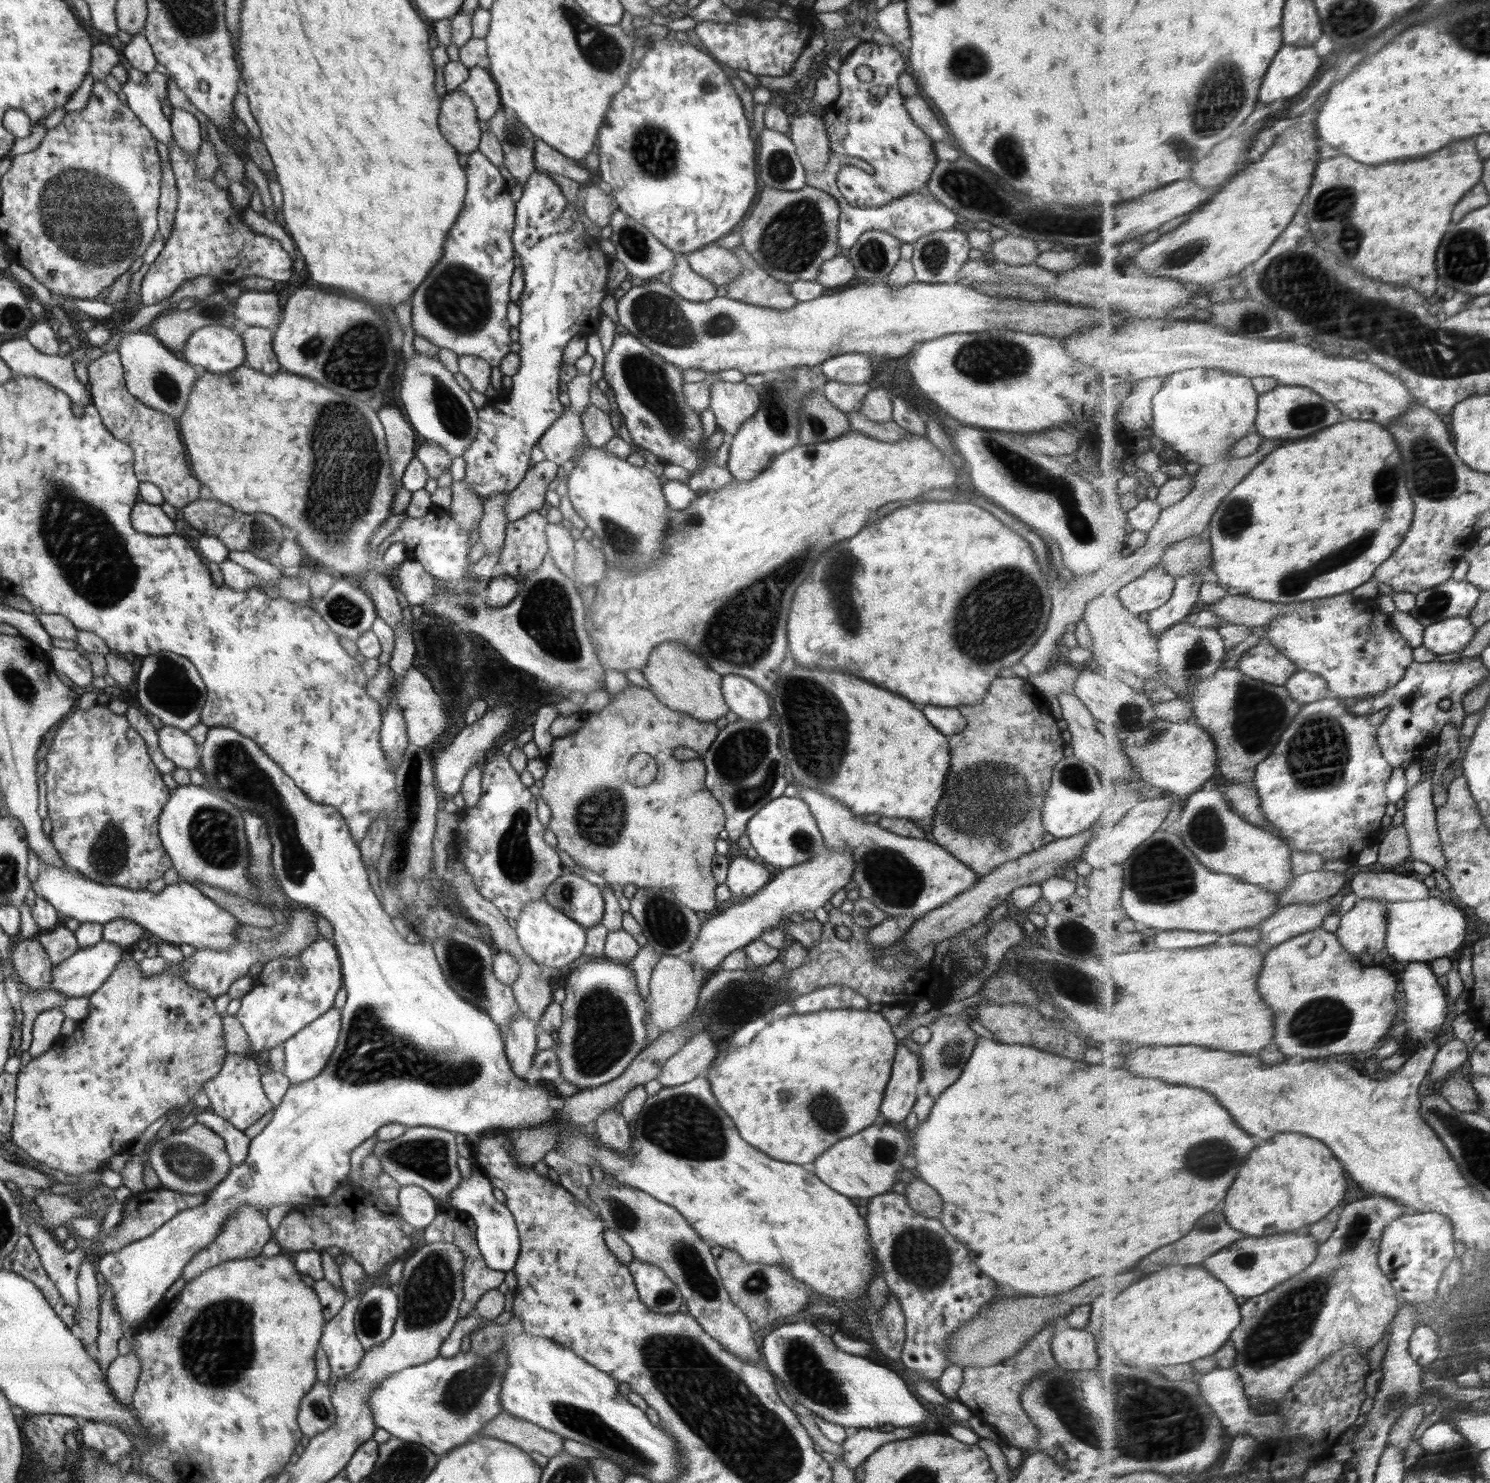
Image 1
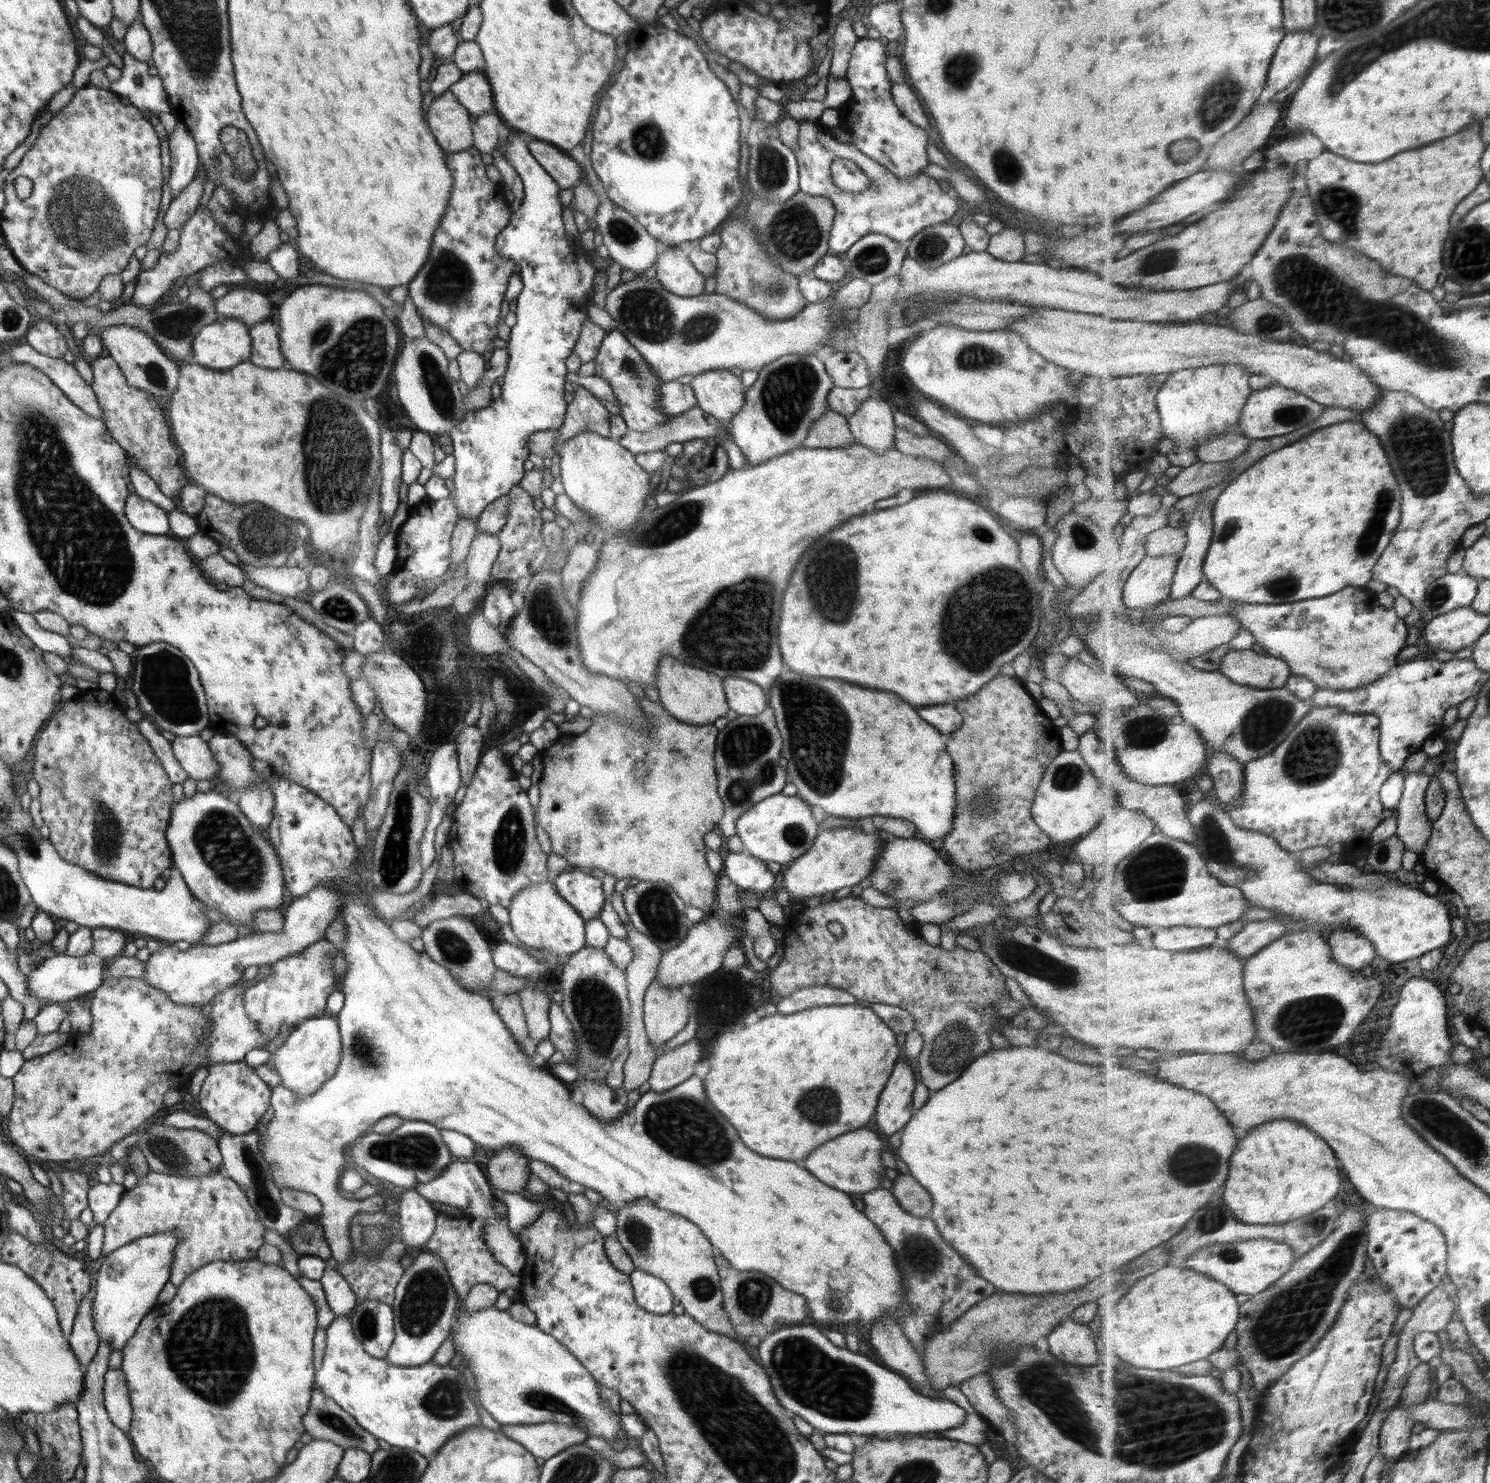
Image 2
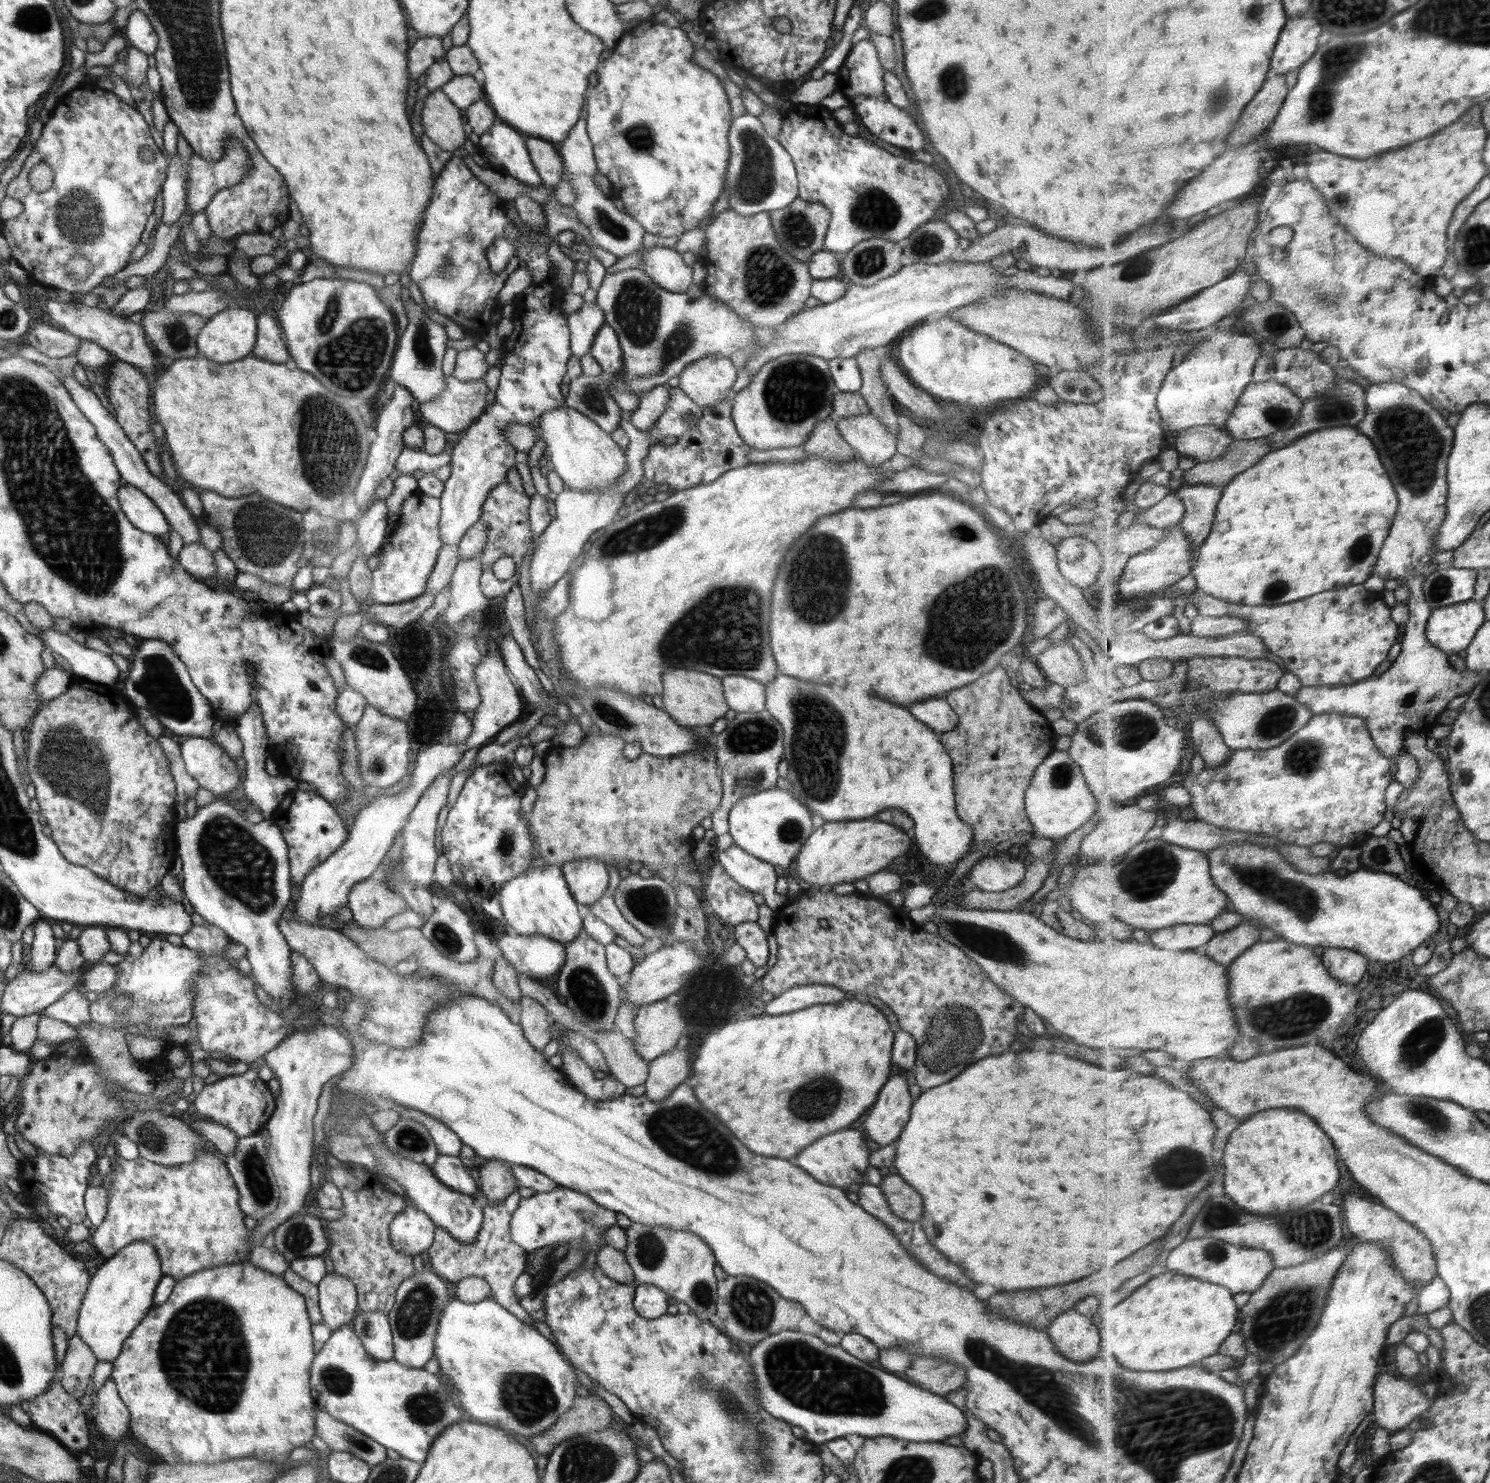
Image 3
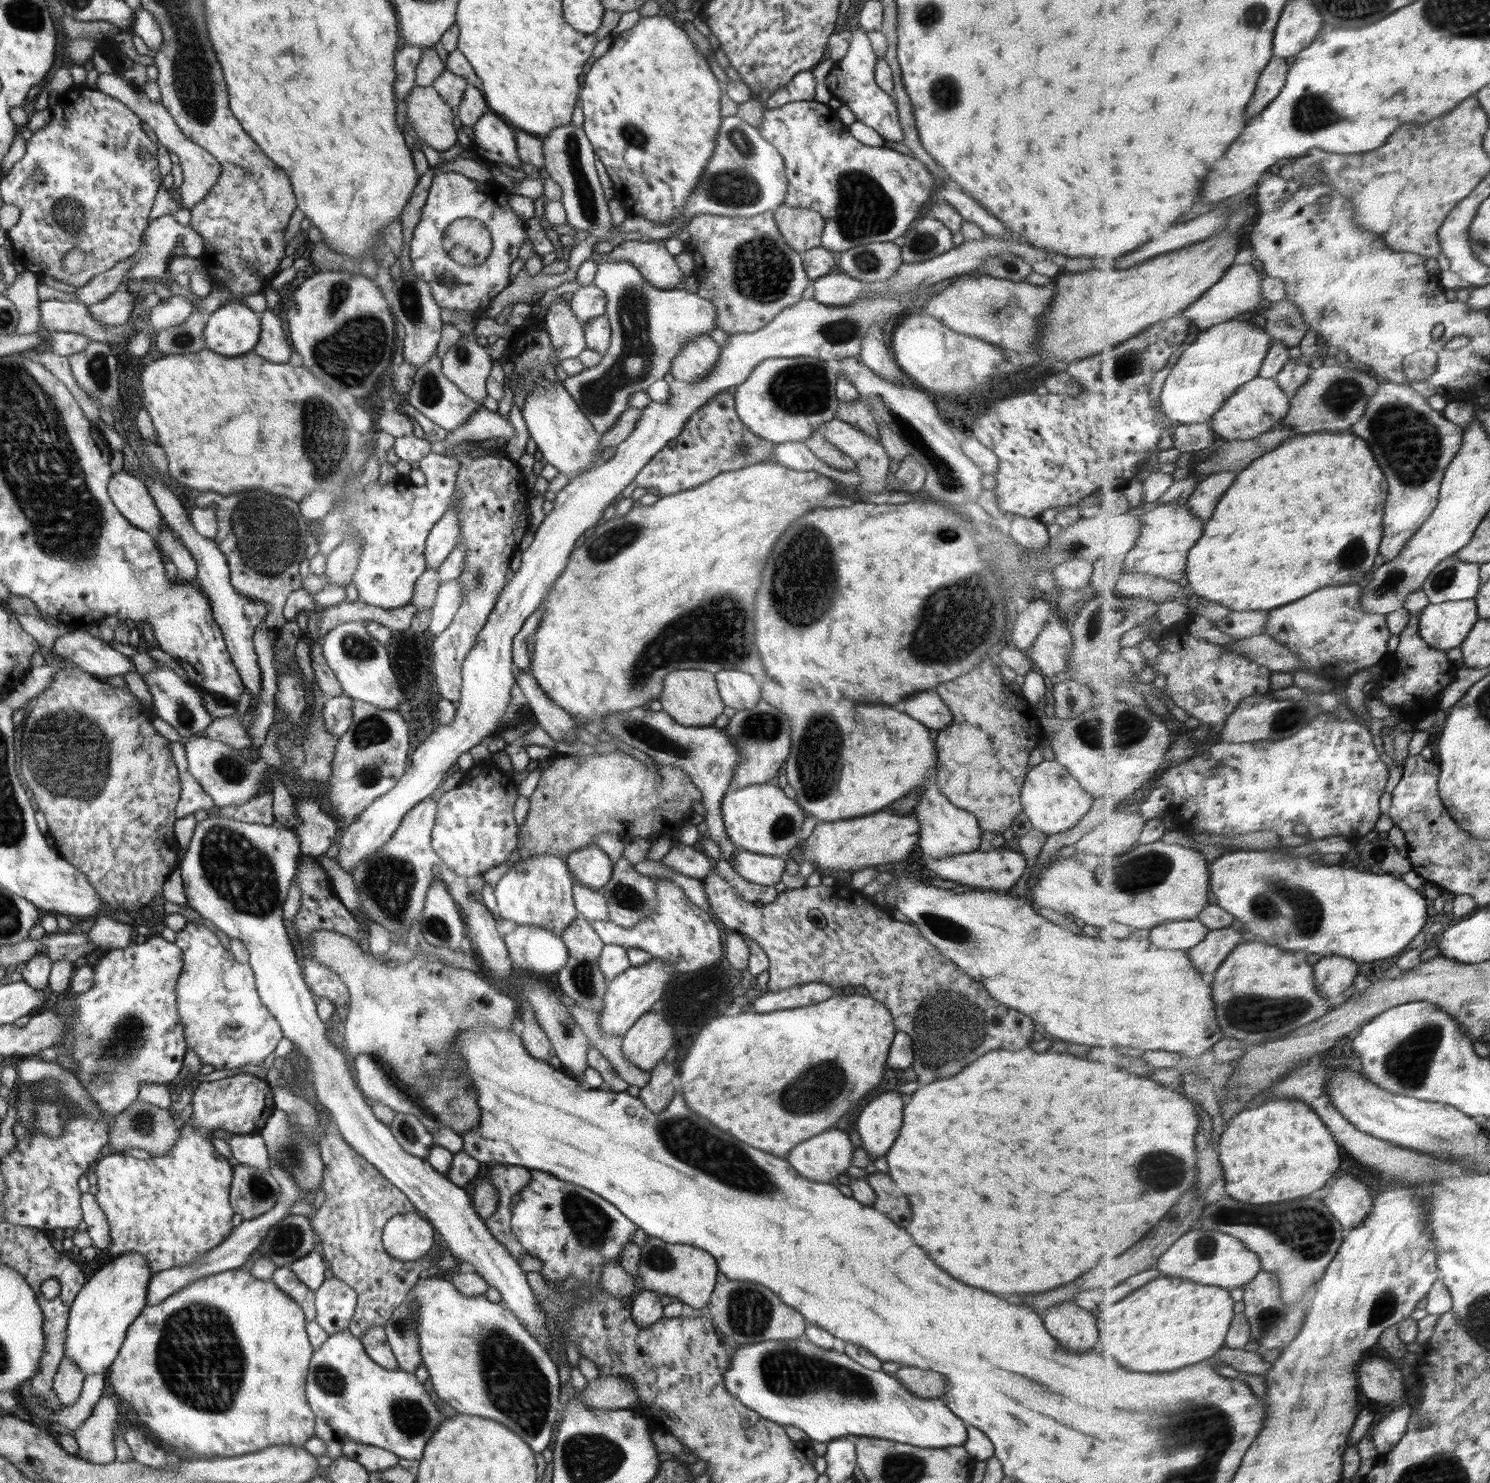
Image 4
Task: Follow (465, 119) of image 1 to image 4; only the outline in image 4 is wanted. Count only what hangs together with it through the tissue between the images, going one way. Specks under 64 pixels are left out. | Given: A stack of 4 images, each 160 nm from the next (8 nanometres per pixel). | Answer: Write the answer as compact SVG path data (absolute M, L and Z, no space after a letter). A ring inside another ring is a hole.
M415 85L405 103L406 124L409 123L430 148L442 153L456 145L452 110L432 86Z

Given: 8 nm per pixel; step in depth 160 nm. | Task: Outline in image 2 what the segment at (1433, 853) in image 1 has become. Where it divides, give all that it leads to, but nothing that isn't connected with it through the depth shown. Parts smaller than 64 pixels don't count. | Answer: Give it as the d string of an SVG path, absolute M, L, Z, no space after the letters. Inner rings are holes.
M1422 770L1407 775L1406 790L1400 802L1397 835L1408 850L1419 856L1425 853L1432 839L1434 822L1428 818L1426 792L1430 788L1429 776Z

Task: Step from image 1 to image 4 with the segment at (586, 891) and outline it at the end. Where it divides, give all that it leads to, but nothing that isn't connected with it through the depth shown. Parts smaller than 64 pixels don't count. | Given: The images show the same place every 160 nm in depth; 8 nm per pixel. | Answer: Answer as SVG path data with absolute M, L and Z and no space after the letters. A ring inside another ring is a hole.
M594 844L570 853L564 861L573 880L596 891L611 879L613 873L612 860Z

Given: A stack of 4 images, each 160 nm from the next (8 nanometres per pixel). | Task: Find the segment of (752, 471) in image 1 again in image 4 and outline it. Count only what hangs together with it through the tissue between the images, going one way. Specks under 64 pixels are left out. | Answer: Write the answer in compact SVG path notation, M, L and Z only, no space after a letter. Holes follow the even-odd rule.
M770 358L760 362L748 378L736 387L735 409L740 420L756 436L782 444L783 442L803 442L824 422L835 417L839 398L835 393L838 370L834 363L818 358Z

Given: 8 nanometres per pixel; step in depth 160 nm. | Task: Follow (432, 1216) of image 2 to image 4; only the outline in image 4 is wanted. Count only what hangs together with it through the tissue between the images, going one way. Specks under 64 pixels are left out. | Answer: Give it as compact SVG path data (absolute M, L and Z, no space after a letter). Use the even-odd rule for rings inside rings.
M416 1211L393 1216L383 1228L383 1247L401 1261L414 1261L428 1255L434 1246L434 1227Z

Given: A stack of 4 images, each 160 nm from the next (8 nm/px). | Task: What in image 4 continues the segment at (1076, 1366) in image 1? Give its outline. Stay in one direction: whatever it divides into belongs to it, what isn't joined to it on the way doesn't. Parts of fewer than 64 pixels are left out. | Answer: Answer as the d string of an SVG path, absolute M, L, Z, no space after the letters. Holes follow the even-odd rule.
M1062 1302L1051 1306L1042 1316L1046 1330L1070 1352L1086 1352L1092 1350L1098 1342L1096 1318L1072 1302Z

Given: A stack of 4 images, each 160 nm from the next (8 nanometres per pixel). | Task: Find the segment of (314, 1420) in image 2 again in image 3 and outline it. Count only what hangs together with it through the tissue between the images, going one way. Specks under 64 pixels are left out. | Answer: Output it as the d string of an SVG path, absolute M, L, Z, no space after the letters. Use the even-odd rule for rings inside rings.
M315 1407L315 1434L324 1440L332 1451L352 1453L371 1466L387 1459L385 1446L352 1426L345 1425L320 1407Z

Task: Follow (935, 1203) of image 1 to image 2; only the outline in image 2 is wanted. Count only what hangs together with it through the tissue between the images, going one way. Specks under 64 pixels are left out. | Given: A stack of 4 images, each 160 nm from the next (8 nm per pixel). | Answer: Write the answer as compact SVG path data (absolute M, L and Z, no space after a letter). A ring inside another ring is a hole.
M900 1173L893 1184L892 1194L904 1210L917 1217L928 1217L932 1210L932 1198L918 1182L914 1182L912 1176Z

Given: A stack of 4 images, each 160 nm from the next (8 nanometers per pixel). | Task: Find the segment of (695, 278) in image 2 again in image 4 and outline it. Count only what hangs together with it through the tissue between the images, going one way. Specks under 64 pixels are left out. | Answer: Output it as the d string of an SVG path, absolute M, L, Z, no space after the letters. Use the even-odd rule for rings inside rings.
M624 240L609 253L593 251L591 258L608 258L631 262L640 274L656 288L675 289L684 281L684 274L677 265L675 256L664 247L663 241Z

